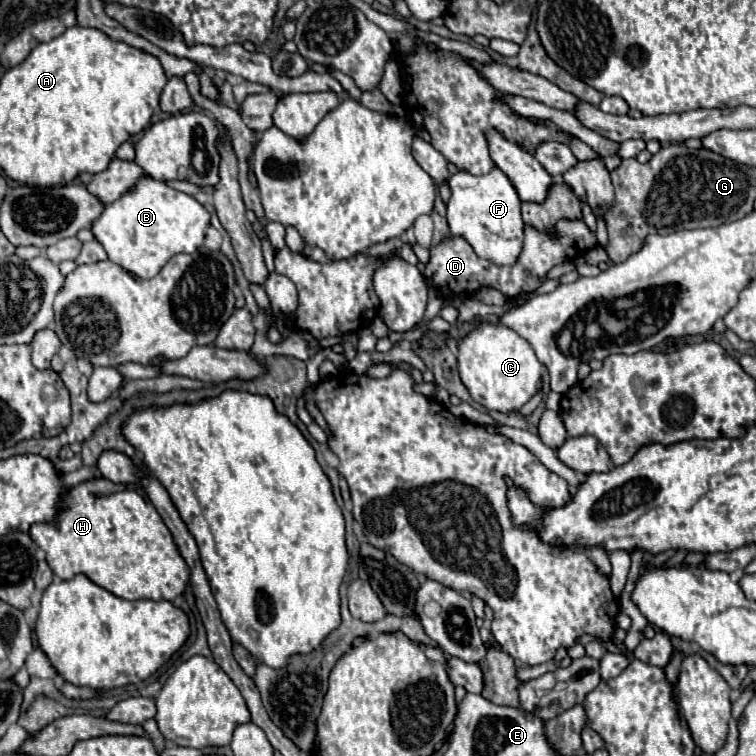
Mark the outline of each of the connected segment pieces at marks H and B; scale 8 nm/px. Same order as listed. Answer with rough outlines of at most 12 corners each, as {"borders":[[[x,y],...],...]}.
{"borders":[[[69,487],[33,541],[59,579],[179,597],[189,567],[131,487]],[[143,177],[91,231],[113,263],[151,279],[203,245],[209,213]]]}

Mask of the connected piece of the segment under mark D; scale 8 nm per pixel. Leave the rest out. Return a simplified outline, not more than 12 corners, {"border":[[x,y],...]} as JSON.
{"border":[[583,219],[553,233],[525,225],[523,249],[503,267],[447,235],[423,275],[443,299],[497,289],[537,291],[547,273],[599,245]]}

